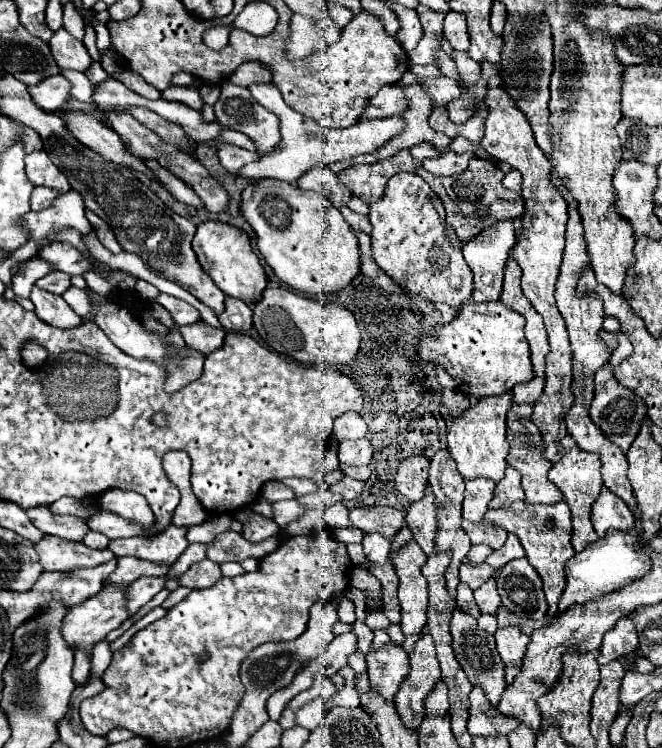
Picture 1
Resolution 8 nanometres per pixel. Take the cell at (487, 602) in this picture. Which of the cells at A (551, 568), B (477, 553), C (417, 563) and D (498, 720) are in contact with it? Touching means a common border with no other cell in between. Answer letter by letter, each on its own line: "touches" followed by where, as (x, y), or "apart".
A: apart
B: apart
C: apart
D: apart

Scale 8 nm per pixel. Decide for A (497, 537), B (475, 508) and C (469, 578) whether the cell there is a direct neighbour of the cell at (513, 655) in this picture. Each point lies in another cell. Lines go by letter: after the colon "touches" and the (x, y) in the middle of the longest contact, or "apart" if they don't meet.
A: apart
B: apart
C: apart

